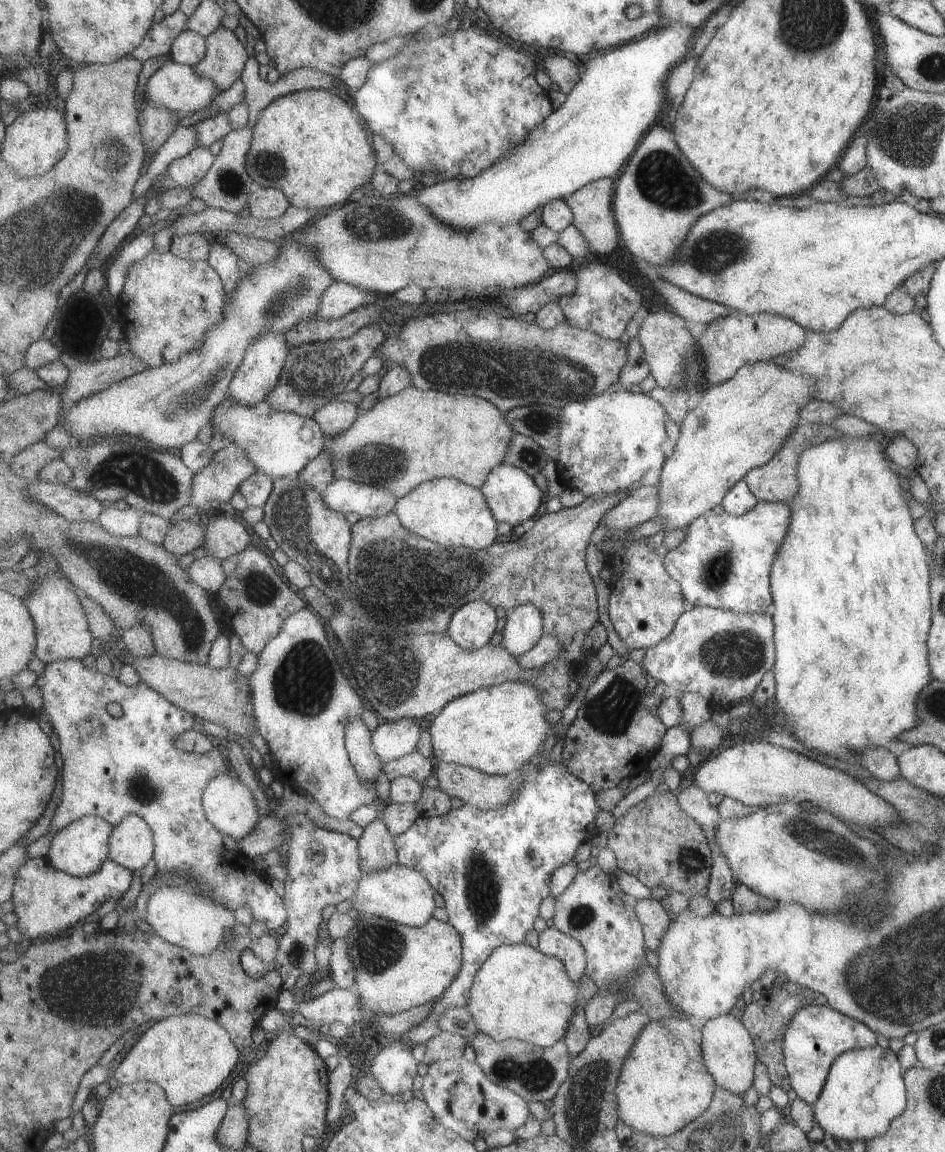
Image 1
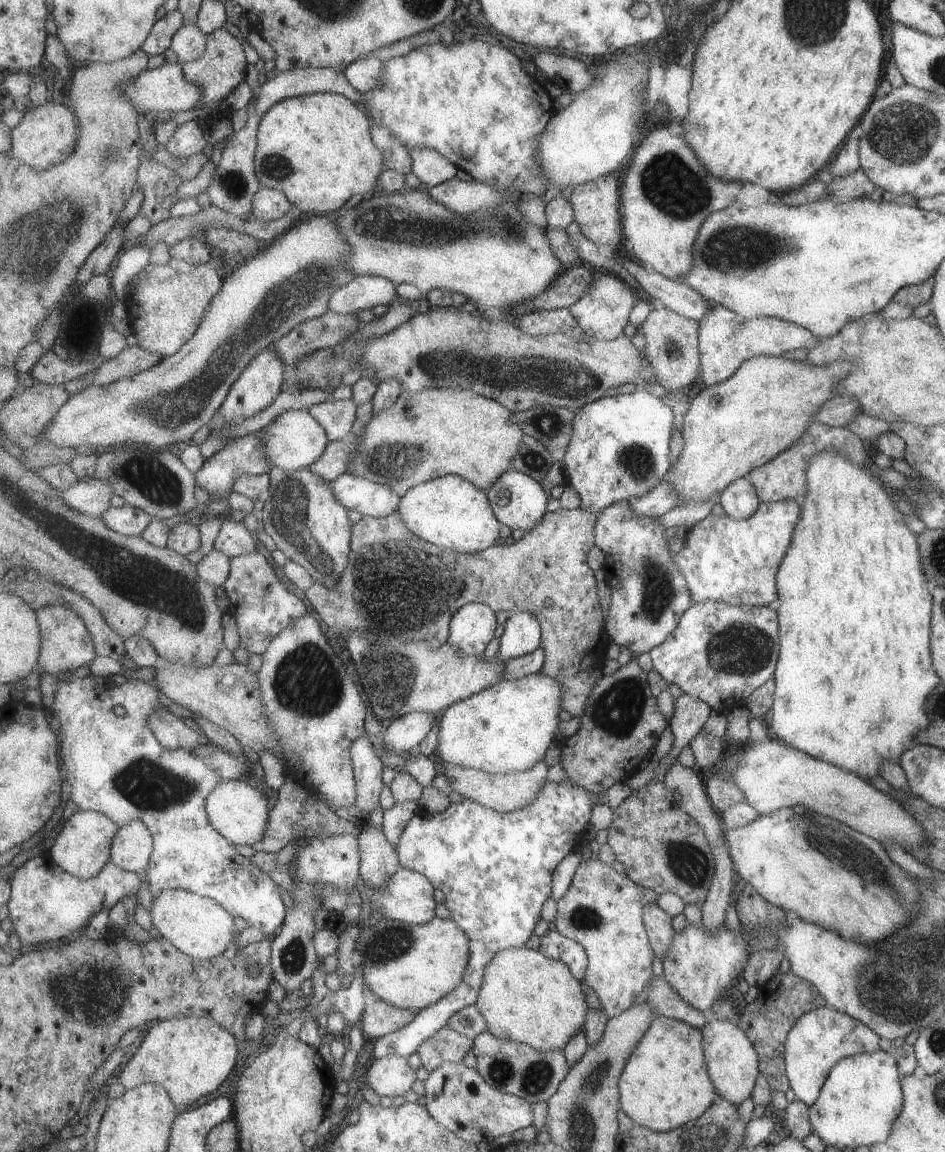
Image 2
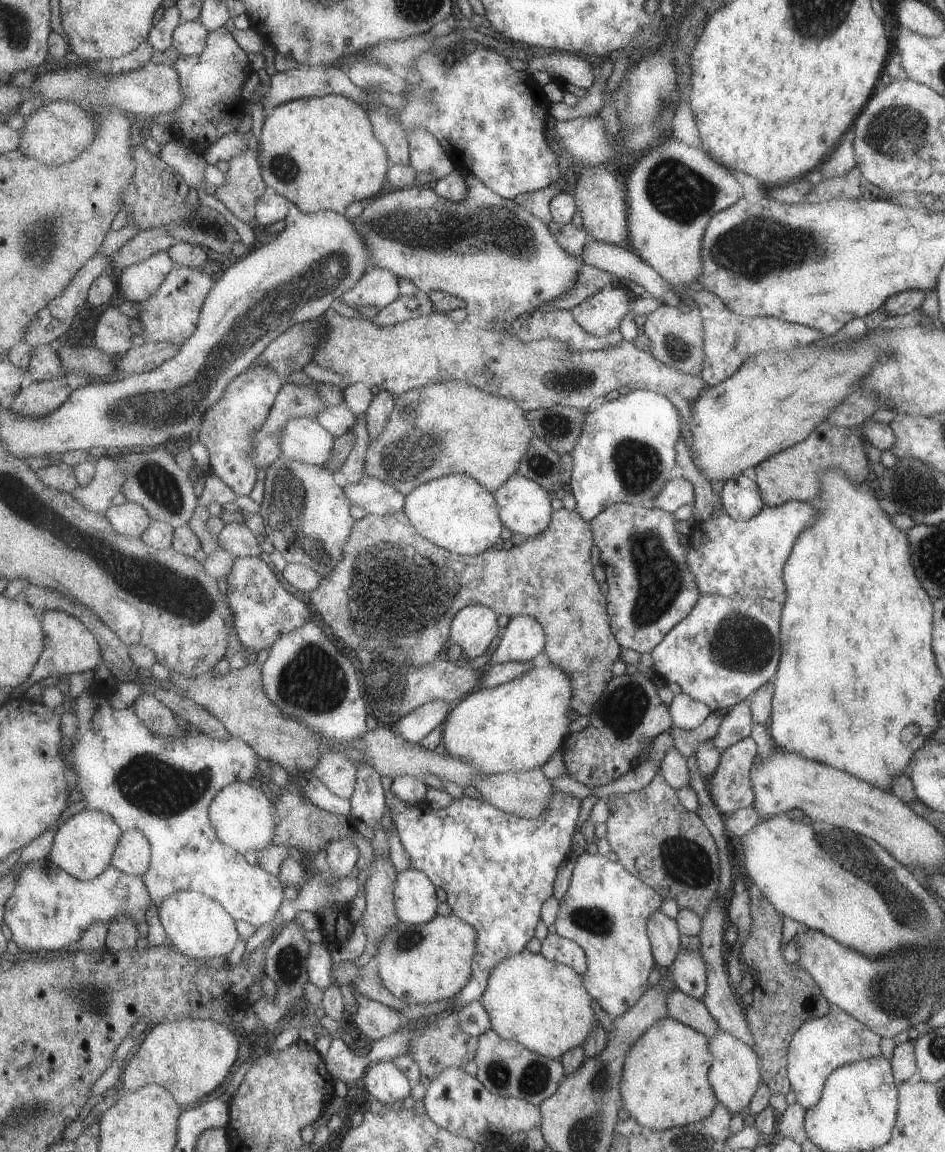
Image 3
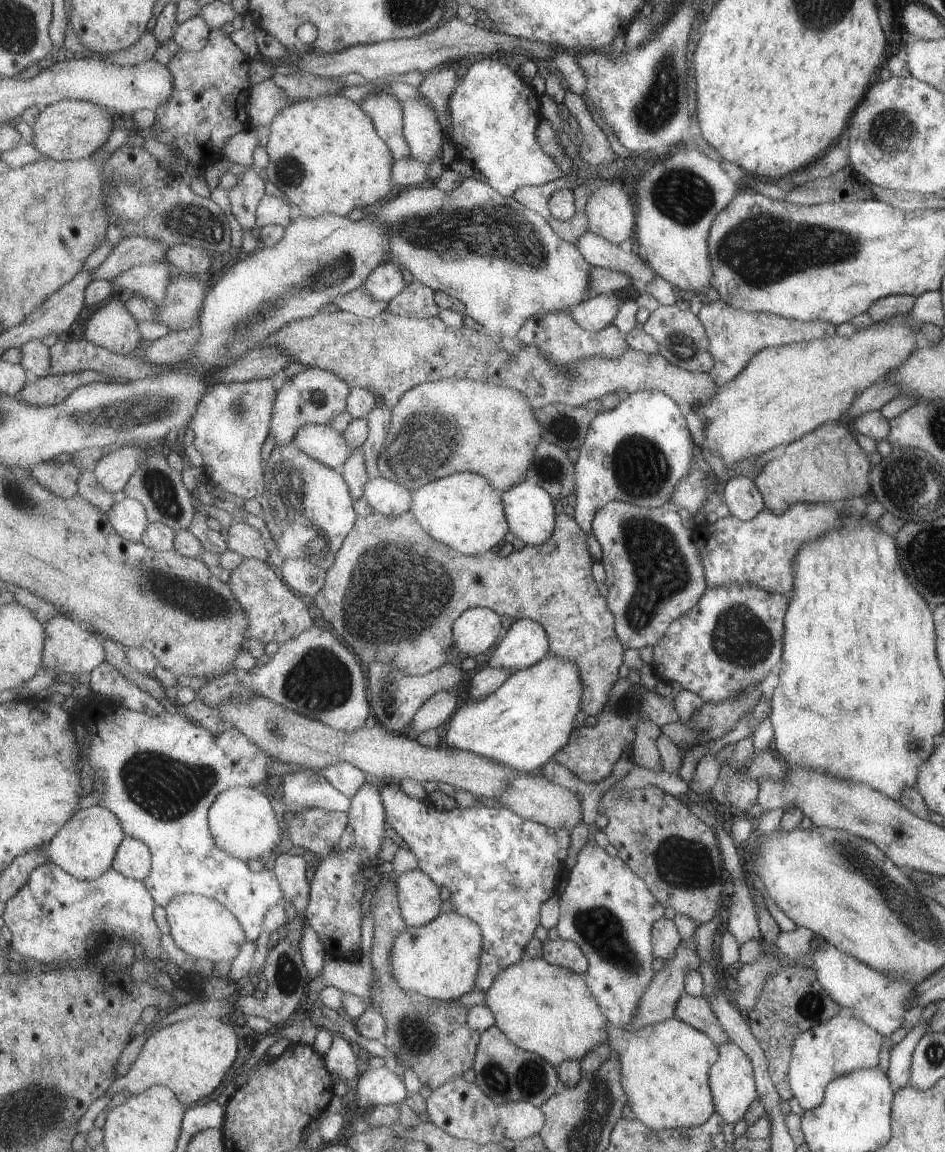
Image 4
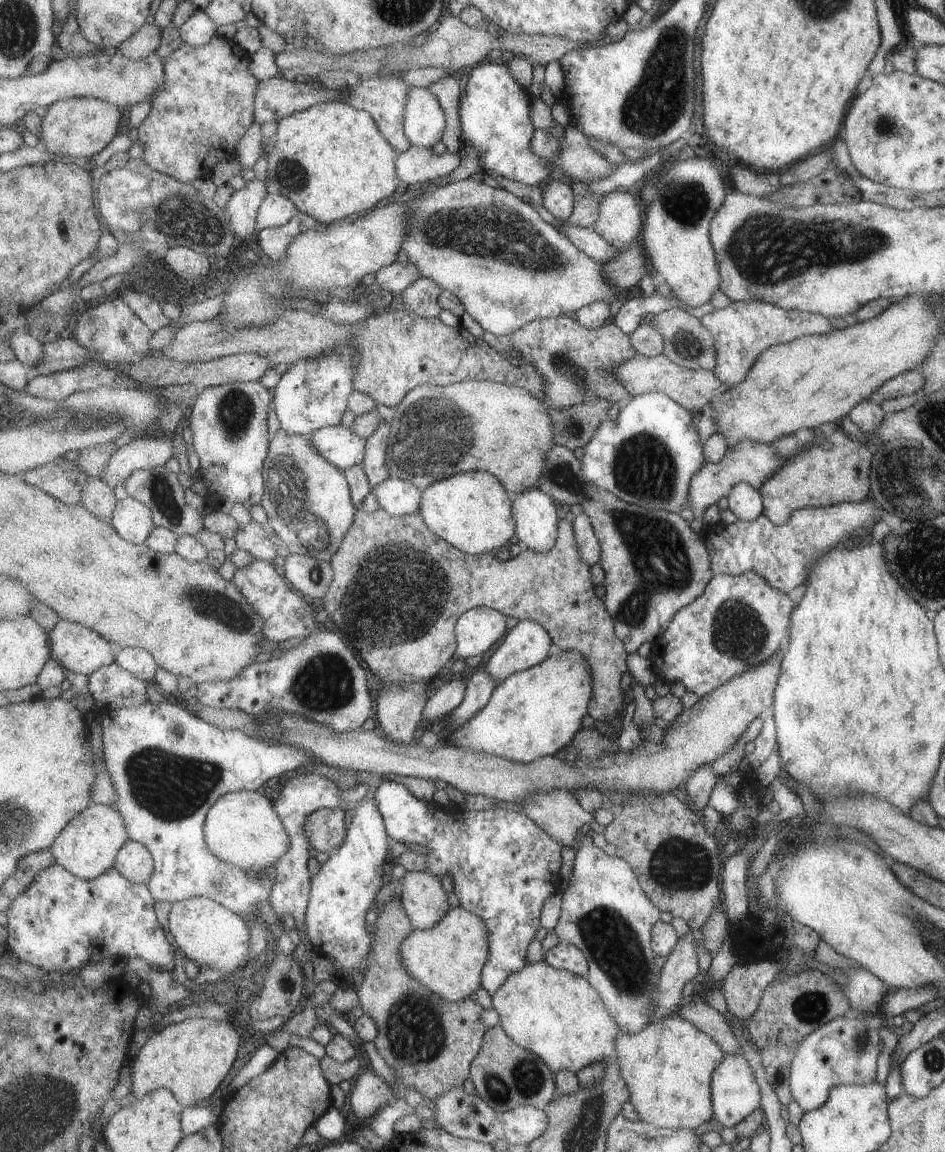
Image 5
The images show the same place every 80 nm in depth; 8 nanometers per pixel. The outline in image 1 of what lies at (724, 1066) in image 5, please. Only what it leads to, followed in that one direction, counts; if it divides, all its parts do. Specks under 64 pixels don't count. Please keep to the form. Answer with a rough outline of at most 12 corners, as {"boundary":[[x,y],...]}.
{"boundary":[[733,1011],[701,1022],[716,1086],[742,1096],[757,1061]]}

